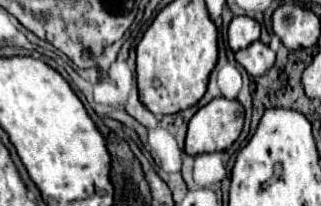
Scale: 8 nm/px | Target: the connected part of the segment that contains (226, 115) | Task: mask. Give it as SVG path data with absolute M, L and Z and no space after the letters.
M213 98L189 122L185 152L191 156L229 148L241 134L245 110L239 100Z

